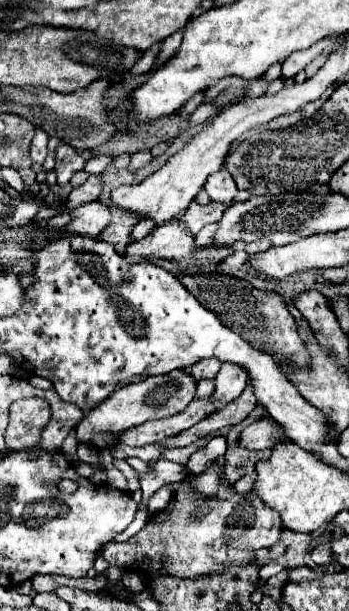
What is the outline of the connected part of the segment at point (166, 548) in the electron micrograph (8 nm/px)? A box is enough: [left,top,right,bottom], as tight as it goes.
[101,460,283,578]

